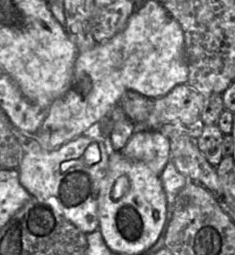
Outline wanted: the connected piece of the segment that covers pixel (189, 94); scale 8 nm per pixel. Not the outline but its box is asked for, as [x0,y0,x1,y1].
[134,83,205,132]

